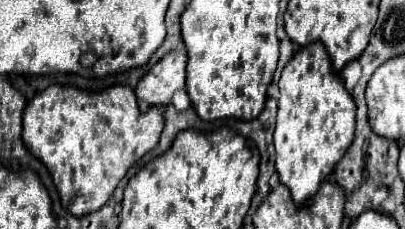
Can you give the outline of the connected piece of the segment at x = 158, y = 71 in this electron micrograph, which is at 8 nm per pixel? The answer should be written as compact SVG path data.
M179 46L161 58L137 84L135 94L139 98L139 108L147 110L153 104L167 106L173 94L185 88L185 66L187 66L187 50Z

